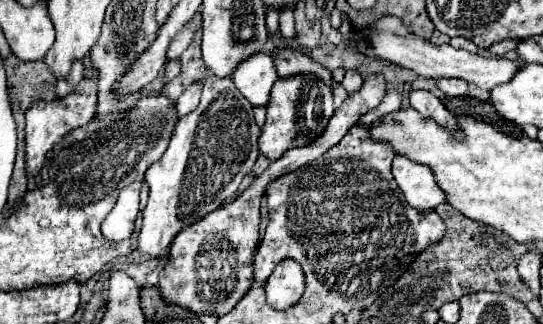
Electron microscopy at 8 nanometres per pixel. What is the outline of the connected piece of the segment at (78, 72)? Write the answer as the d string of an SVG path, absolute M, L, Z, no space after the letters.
M74 62L70 74L66 78L60 78L58 84L56 84L58 98L72 94L72 90L76 90L76 86L82 82L82 78L84 78L84 66L82 66L82 62Z

